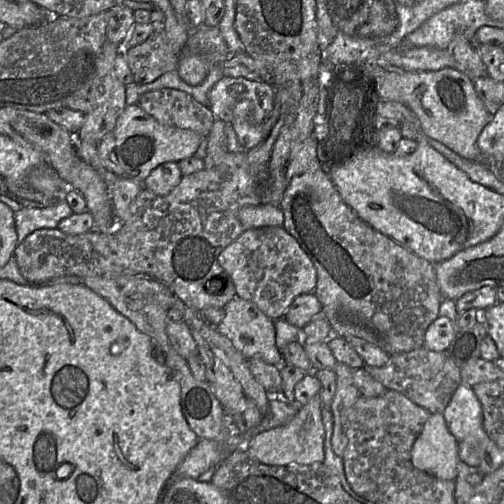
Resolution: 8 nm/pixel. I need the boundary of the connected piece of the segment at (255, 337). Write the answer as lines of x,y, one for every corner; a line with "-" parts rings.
238,296
224,306
225,316
216,326
218,331
231,340
237,350
247,359
259,358
268,364
281,365
282,355
276,345
274,320
253,302

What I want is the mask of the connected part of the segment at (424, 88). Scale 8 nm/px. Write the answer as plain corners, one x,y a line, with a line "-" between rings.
378,64
367,65
375,77
376,92
380,100
402,103
417,117
421,131
428,138
441,142
464,158
487,163
477,145
477,138
491,116
468,75
455,68
405,71
380,67

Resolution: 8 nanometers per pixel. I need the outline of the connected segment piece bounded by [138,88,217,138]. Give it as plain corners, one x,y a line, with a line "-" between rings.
162,88
144,93
139,106
163,125
192,130
207,138
217,119
211,109
188,93

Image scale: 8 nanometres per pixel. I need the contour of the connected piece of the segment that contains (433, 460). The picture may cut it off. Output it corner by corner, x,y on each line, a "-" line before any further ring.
431,413
411,449
413,465
442,480
455,480
460,461
458,442
441,413

